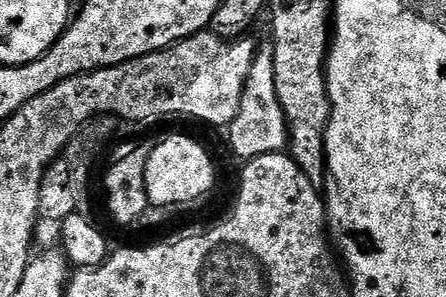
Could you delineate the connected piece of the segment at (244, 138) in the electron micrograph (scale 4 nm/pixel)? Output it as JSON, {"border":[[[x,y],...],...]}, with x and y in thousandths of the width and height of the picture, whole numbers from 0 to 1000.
{"border":[[[599,155],[592,175],[587,165],[578,178],[572,236],[554,276],[554,303],[545,316],[540,357],[513,421],[518,498],[545,545],[594,519],[637,508],[648,485],[639,370],[630,370],[630,343],[621,316],[614,182],[614,158],[608,155]]]}

